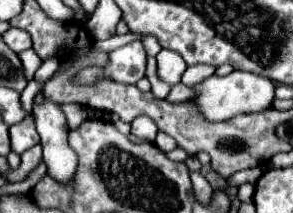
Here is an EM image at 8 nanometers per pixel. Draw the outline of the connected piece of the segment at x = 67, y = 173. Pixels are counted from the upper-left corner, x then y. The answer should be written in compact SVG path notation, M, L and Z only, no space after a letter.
M45 99L41 105L33 107L33 115L37 131L41 135L47 175L61 185L71 185L77 173L77 153L67 143L69 129L59 103Z

